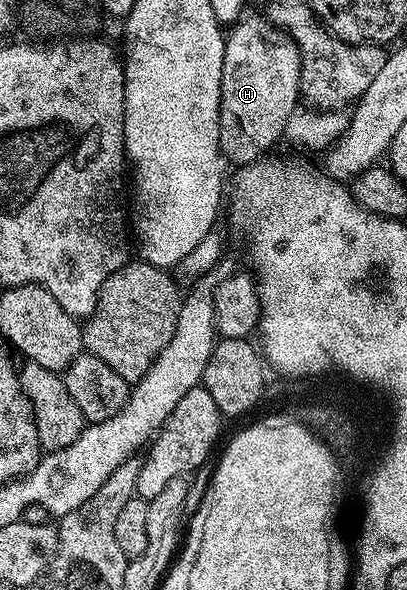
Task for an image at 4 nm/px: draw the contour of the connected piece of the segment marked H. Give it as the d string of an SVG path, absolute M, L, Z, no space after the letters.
M265 16L248 17L225 34L220 143L223 158L234 167L263 160L269 154L266 152L283 140L288 119L295 116L298 101L300 105L302 87L298 44Z

